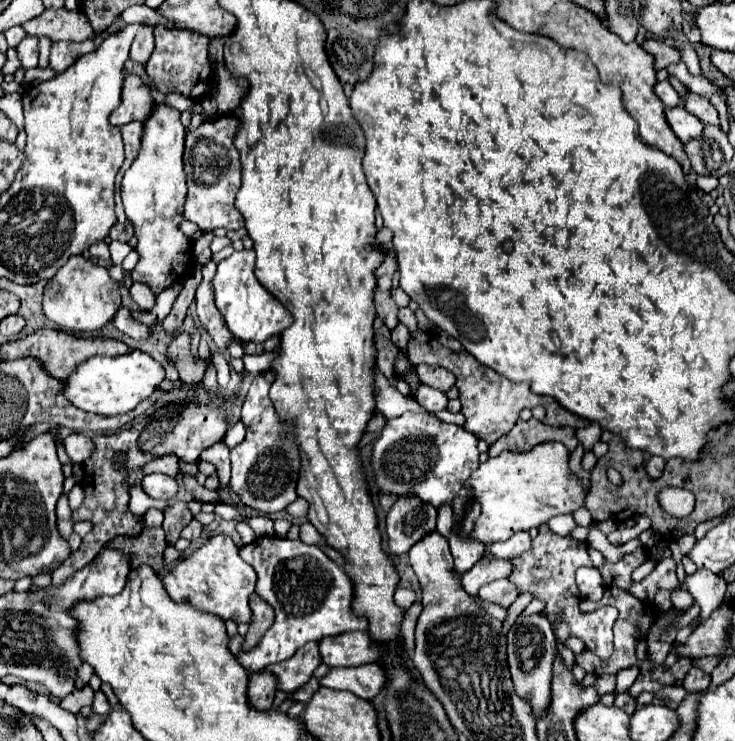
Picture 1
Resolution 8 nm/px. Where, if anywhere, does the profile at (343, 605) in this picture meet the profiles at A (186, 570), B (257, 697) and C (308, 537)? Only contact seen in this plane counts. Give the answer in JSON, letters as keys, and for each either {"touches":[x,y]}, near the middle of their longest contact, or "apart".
{"A":{"touches":[251,567]},"B":{"touches":[256,671]},"C":{"touches":[307,543]}}

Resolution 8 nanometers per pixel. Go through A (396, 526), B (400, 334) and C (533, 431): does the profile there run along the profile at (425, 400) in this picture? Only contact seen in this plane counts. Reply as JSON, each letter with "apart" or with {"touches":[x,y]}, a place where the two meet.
{"A":"apart","B":"apart","C":"apart"}

